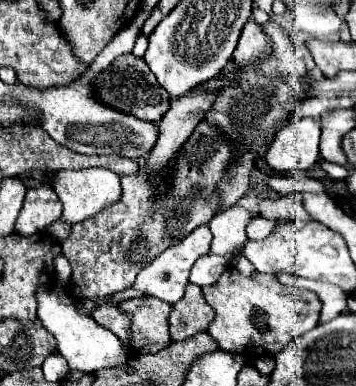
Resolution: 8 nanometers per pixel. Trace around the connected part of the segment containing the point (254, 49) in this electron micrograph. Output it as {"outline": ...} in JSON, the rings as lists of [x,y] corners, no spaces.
{"outline":[[[248,20],[240,34],[238,46],[234,50],[234,62],[250,64],[250,62],[264,58],[268,52],[270,52],[270,42],[268,42],[266,34],[262,32],[262,28],[258,24],[254,24],[254,20]]]}

